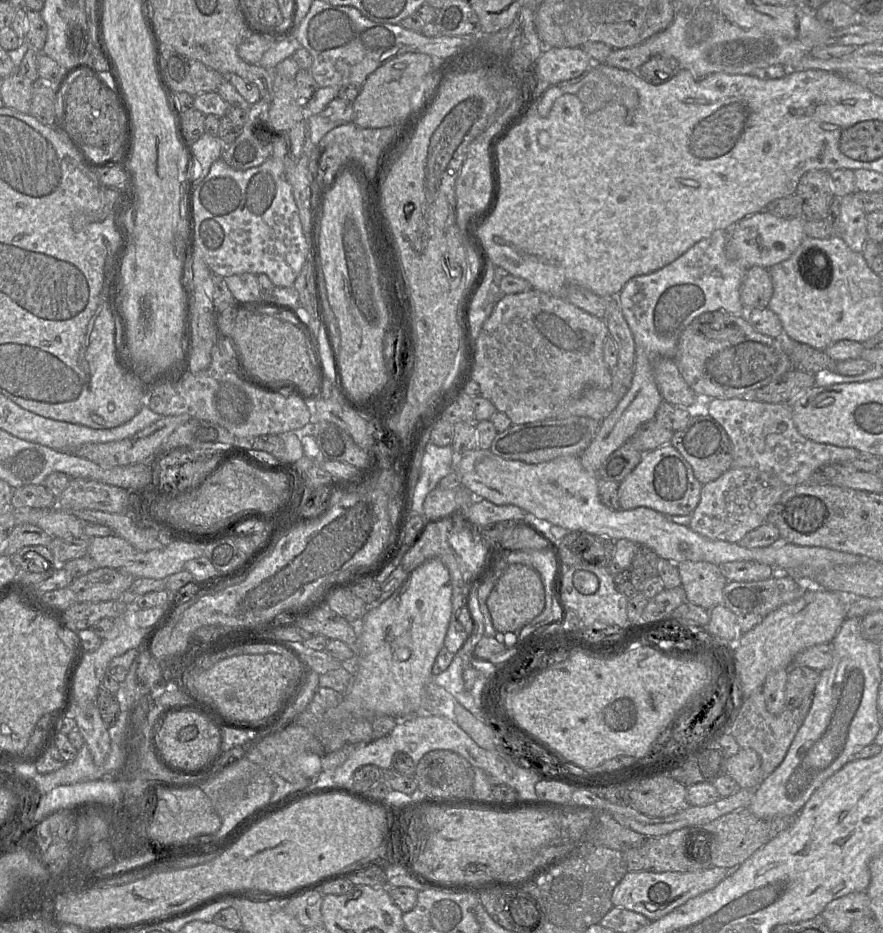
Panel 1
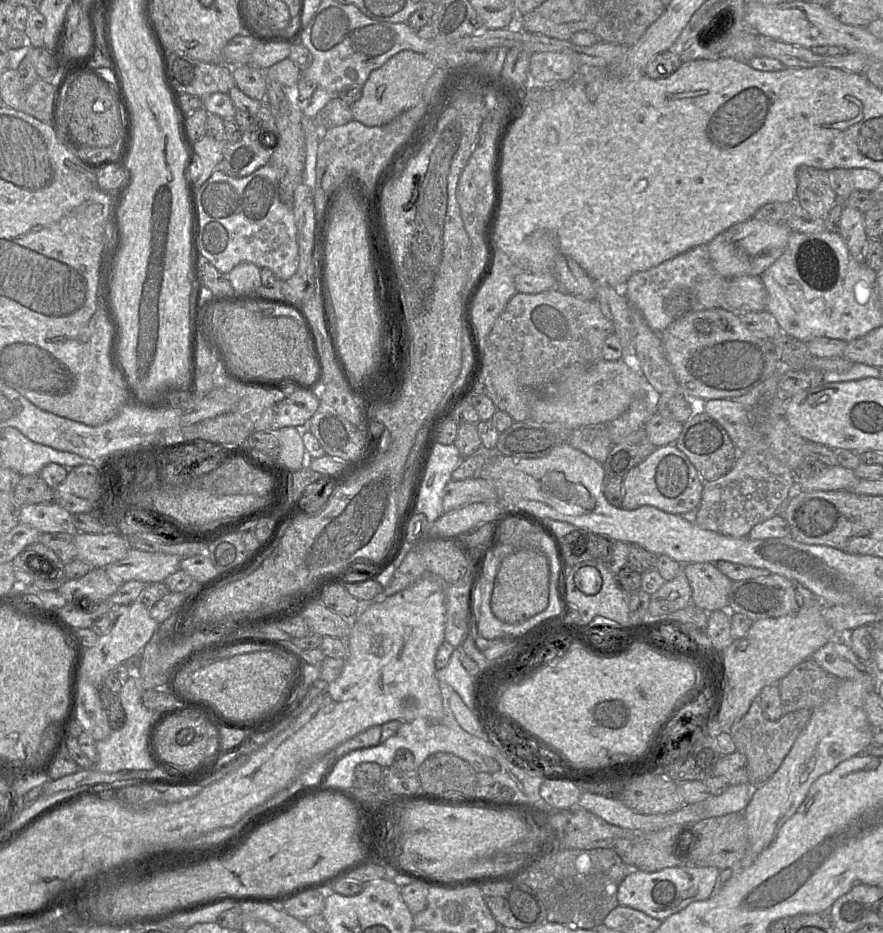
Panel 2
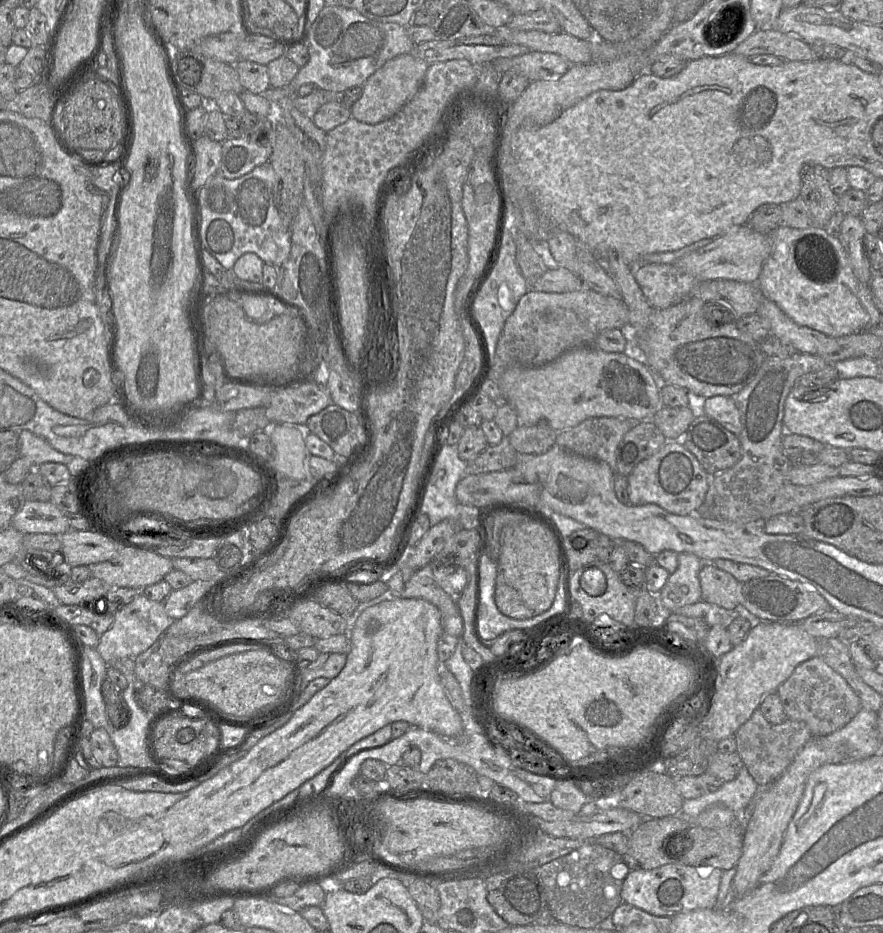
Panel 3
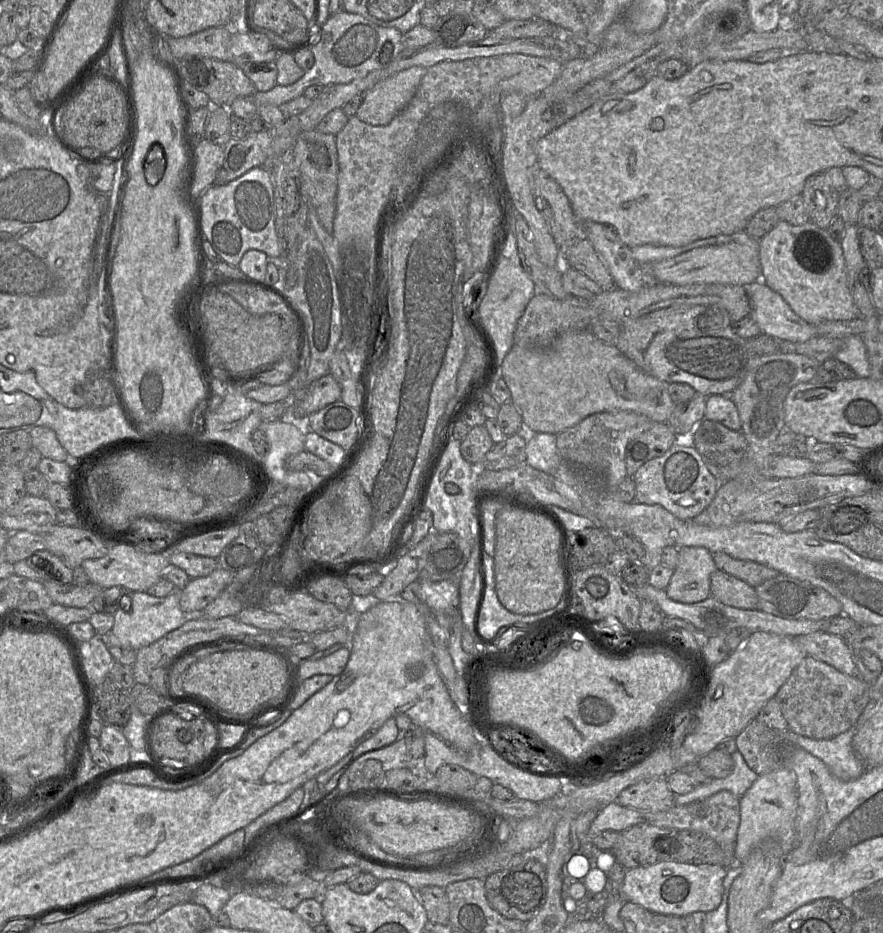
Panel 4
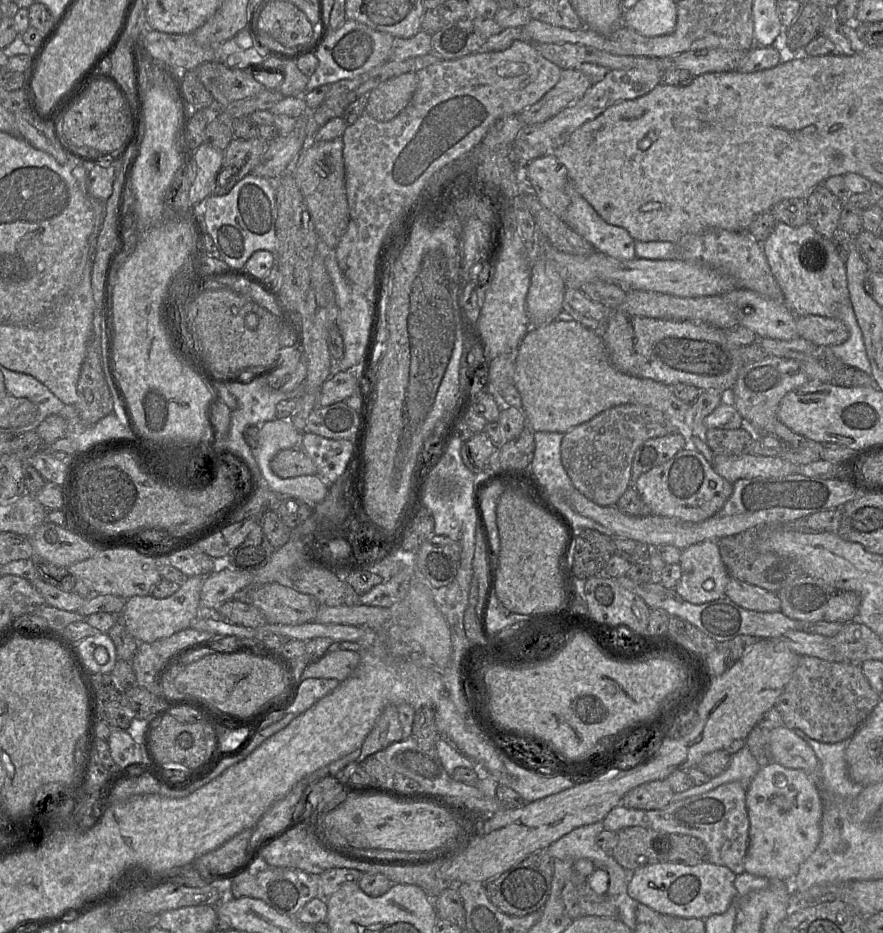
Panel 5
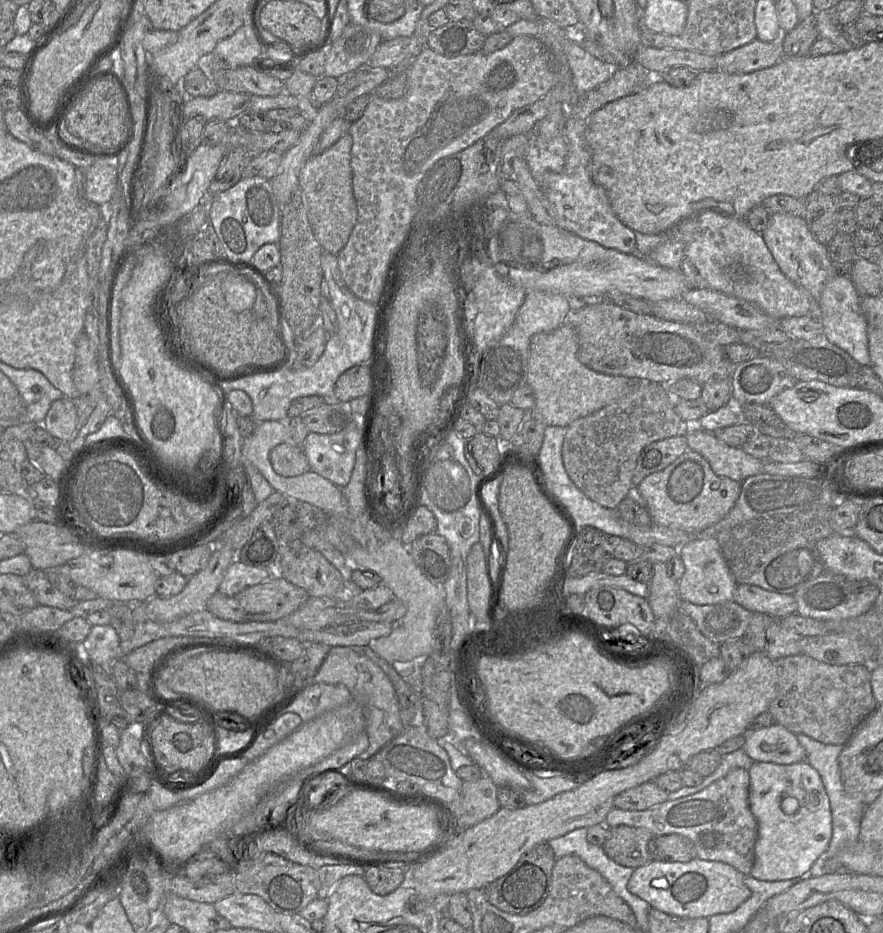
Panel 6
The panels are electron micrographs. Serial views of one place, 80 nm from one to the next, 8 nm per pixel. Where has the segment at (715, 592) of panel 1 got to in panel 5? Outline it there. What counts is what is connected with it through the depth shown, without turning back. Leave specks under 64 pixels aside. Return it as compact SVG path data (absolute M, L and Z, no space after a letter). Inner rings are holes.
M730 577L725 596L738 606L757 612L778 612L781 601L776 593Z

